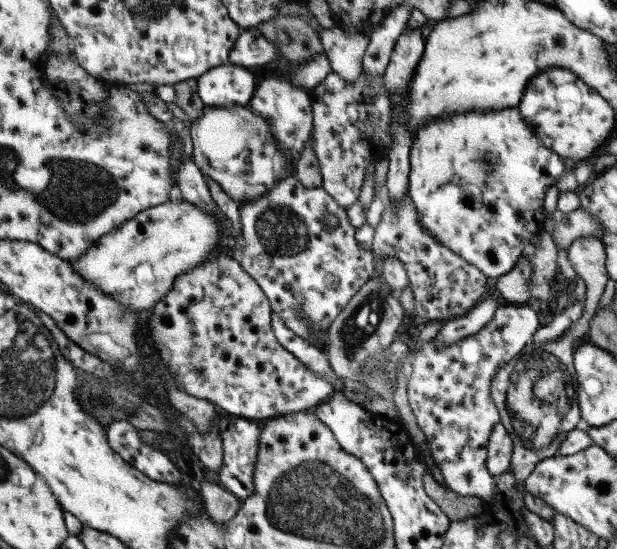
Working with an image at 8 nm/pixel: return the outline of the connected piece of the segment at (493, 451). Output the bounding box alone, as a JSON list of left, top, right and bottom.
[486,423,512,476]

